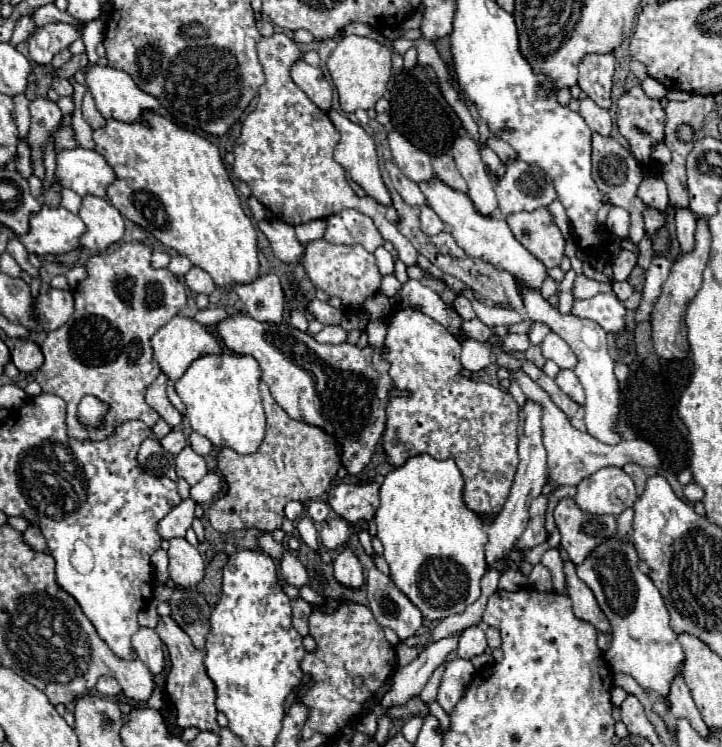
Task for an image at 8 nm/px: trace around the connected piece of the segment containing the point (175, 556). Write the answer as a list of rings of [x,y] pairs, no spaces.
[[[170,539],[170,579],[180,587],[194,587],[204,577],[204,559],[186,539]]]

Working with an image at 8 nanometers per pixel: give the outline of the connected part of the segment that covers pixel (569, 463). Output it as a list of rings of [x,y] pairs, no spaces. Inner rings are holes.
[[[522,369],[510,371],[510,377],[520,385],[526,399],[542,405],[542,413],[544,413],[542,415],[544,447],[548,451],[548,473],[546,473],[548,479],[546,479],[546,485],[544,485],[544,491],[542,491],[544,495],[550,495],[556,487],[562,487],[562,485],[578,485],[582,479],[590,477],[592,473],[596,473],[602,467],[624,467],[626,463],[636,463],[636,465],[642,465],[642,467],[658,467],[660,465],[658,451],[650,443],[646,443],[642,439],[622,441],[618,445],[600,443],[592,435],[582,433],[576,427],[572,427],[568,417],[554,405],[550,395],[538,383],[534,383]]]

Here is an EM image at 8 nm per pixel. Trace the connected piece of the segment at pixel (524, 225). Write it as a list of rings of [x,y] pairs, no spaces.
[[[542,207],[532,213],[522,211],[506,217],[514,237],[536,257],[546,269],[558,267],[564,257],[564,237],[554,225],[550,213]]]

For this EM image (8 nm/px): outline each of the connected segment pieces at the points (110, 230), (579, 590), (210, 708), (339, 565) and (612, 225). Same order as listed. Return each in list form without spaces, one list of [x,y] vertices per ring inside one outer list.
[[[86,195],[80,209],[80,219],[88,227],[80,241],[94,253],[106,251],[110,245],[118,243],[124,237],[122,213],[102,197]]]
[[[564,561],[564,575],[566,575],[566,585],[568,585],[568,595],[574,605],[574,615],[578,615],[578,619],[592,623],[598,631],[610,633],[610,623],[606,615],[602,615],[590,587],[582,579],[578,579],[576,565],[572,561]]]
[[[168,615],[168,617],[160,617],[158,625],[156,625],[156,633],[160,635],[160,639],[166,643],[168,653],[170,653],[170,675],[166,681],[166,693],[170,697],[170,701],[174,703],[176,711],[178,711],[178,725],[182,729],[186,727],[198,727],[200,731],[216,731],[220,729],[220,725],[216,723],[216,689],[212,679],[206,673],[204,667],[204,651],[198,651],[190,637],[176,625],[176,621]]]
[[[350,547],[340,551],[338,557],[334,559],[334,575],[342,585],[348,585],[348,587],[360,587],[364,583],[360,561]]]
[[[612,207],[610,213],[608,213],[608,219],[606,219],[606,227],[614,237],[626,241],[628,239],[628,229],[630,229],[628,211],[622,209],[622,207]]]

